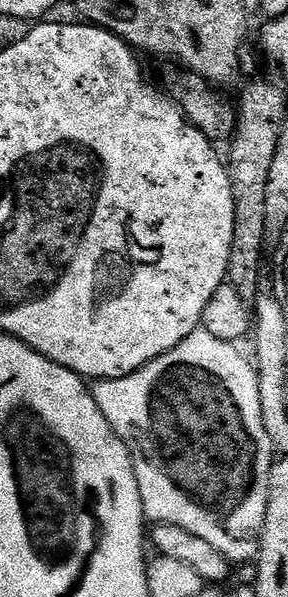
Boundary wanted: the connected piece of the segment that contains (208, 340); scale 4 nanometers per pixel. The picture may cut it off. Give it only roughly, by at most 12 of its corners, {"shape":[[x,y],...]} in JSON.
{"shape":[[203,330],[91,391],[146,521],[252,561],[271,438]]}

